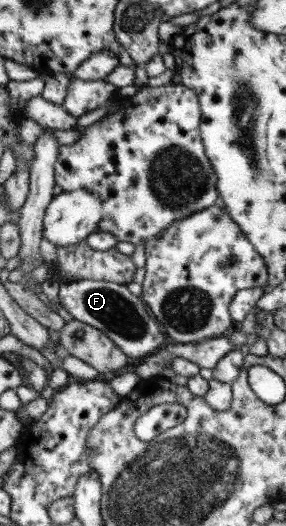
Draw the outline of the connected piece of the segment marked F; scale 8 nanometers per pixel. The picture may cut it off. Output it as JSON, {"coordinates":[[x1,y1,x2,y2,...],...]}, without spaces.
{"coordinates":[[90,279,61,284,59,302,73,320,91,325,107,335,127,358,151,356,164,342,158,322,149,315,144,301,129,292,127,285]]}

